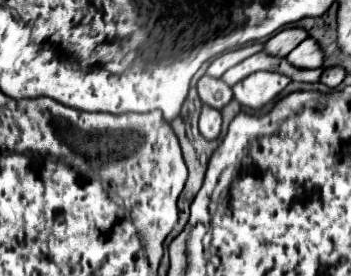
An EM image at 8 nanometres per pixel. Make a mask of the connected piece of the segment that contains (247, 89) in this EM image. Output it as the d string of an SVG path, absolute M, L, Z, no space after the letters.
M258 71L254 75L248 75L240 83L236 83L234 99L250 109L262 109L266 103L270 103L286 85L290 83L288 77L282 73L270 73L270 71Z

